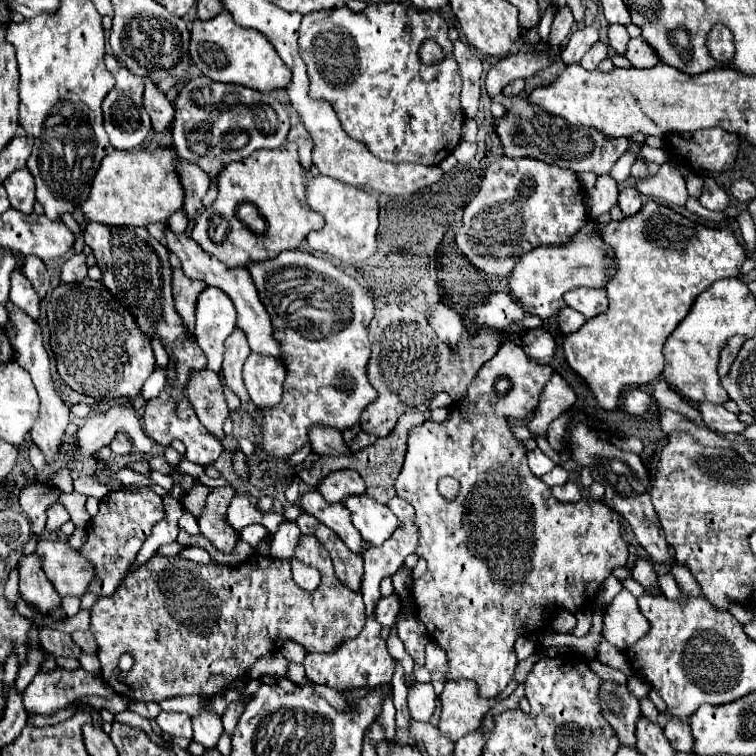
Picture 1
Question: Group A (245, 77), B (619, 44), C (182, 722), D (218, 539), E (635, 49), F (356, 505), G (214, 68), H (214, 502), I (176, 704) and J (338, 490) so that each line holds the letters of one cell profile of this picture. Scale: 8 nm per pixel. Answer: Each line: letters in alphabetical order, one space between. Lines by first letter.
A G
B
C
D H
E
F
I
J

